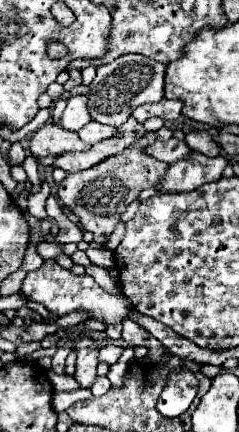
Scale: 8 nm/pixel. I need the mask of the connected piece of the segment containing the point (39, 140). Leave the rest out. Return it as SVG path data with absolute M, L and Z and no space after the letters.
M45 123L37 133L33 133L29 141L29 151L35 157L57 157L69 151L87 151L89 147L91 145L81 141L73 131L67 131L53 123Z

